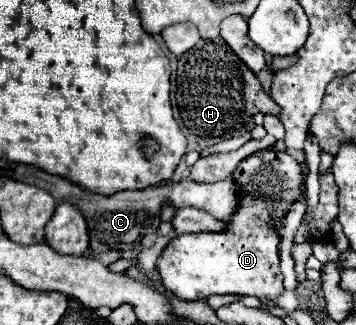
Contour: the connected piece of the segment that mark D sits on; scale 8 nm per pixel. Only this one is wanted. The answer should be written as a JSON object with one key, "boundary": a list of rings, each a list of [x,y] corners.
{"boundary":[[[260,151],[248,157],[240,167],[234,171],[236,183],[242,187],[240,207],[236,209],[234,217],[230,219],[228,231],[222,233],[188,233],[174,237],[162,251],[156,261],[162,285],[182,301],[196,301],[206,299],[210,295],[254,295],[258,299],[276,299],[282,291],[282,273],[278,263],[278,237],[272,229],[272,221],[276,217],[284,217],[292,203],[300,197],[300,187],[304,185],[304,171],[302,165],[290,157],[288,153],[280,151]]]}

